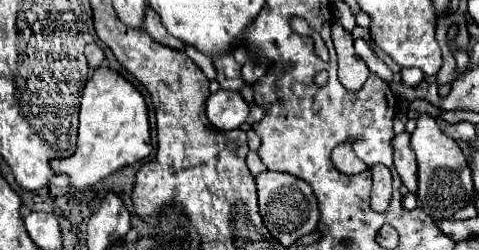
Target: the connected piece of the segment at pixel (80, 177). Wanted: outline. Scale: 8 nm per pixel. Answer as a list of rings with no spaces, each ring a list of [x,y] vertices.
[[[109,67],[95,69],[81,95],[77,149],[67,159],[51,159],[51,169],[55,173],[67,173],[71,187],[87,189],[117,169],[139,163],[149,155],[151,133],[143,95],[117,71]]]

